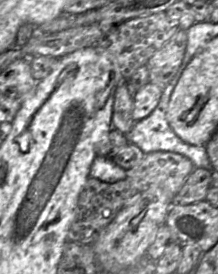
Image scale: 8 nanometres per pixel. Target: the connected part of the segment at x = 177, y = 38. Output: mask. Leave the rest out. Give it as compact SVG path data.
M178 30L147 62L149 82L164 89L177 73L187 47L187 30Z

